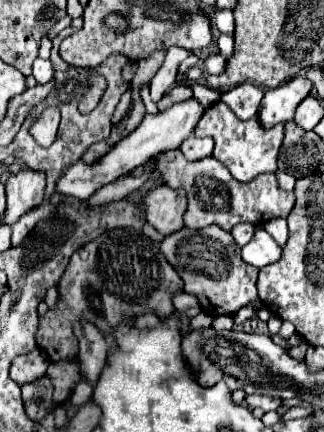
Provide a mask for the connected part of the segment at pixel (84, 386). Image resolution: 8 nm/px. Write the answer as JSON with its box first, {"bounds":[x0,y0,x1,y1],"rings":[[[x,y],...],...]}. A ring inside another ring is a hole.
{"bounds":[71,380,93,406],"rings":[[[81,380],[81,382],[77,384],[77,388],[73,390],[73,394],[71,394],[73,406],[81,406],[81,404],[89,402],[89,400],[91,400],[91,394],[93,394],[93,386],[91,386],[87,380]]]}

